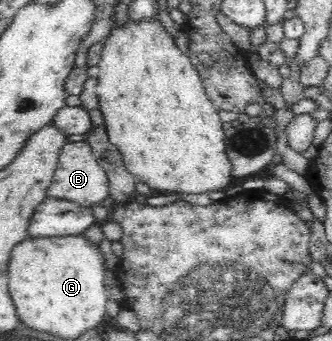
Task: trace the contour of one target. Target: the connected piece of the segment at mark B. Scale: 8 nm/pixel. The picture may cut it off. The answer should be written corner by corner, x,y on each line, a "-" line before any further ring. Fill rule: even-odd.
67,142
62,145
53,180
48,187
47,197
74,201
79,207
91,208
109,195
108,177
97,162
88,142

